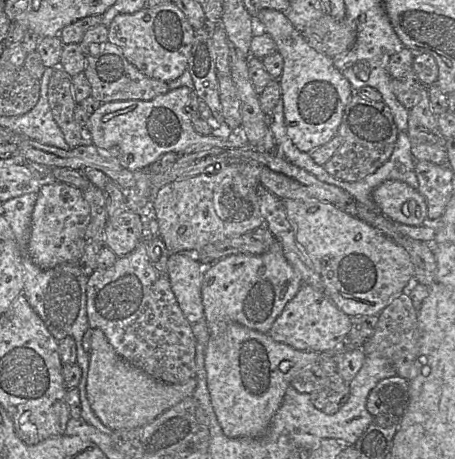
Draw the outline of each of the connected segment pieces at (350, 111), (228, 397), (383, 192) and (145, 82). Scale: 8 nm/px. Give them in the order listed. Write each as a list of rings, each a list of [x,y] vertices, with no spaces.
[[[354,93],[345,107],[337,134],[341,145],[323,165],[335,178],[356,182],[374,173],[391,156],[399,130],[388,105],[384,101],[372,101]]]
[[[228,323],[217,334],[210,334],[205,349],[205,371],[210,401],[217,421],[229,438],[261,436],[280,407],[296,374],[319,363],[320,353],[304,352],[273,340],[238,323]]]
[[[387,180],[376,187],[372,198],[388,219],[408,226],[421,226],[427,218],[425,197],[407,183]]]
[[[108,41],[86,56],[83,73],[90,84],[91,96],[101,104],[113,101],[151,100],[170,91],[167,82],[144,75],[127,61],[116,45]]]

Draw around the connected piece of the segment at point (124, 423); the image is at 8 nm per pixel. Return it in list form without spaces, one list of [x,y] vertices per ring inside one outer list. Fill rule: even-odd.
[[[93,329],[86,394],[95,416],[110,430],[134,429],[148,424],[177,403],[192,397],[196,385],[195,378],[169,384],[149,376],[121,358],[101,329]]]

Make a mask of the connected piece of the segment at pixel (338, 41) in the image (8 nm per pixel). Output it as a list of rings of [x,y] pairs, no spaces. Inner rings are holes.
[[[323,14],[301,34],[313,49],[333,59],[352,48],[356,28],[354,22],[346,18],[346,14],[343,20]]]

